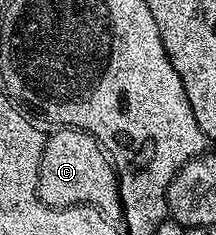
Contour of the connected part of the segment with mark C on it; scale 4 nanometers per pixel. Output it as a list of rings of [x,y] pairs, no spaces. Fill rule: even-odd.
[[[57,128],[44,143],[42,161],[39,163],[39,197],[47,207],[68,208],[72,206],[97,207],[98,201],[114,201],[112,173],[94,147],[97,140],[76,128]]]

